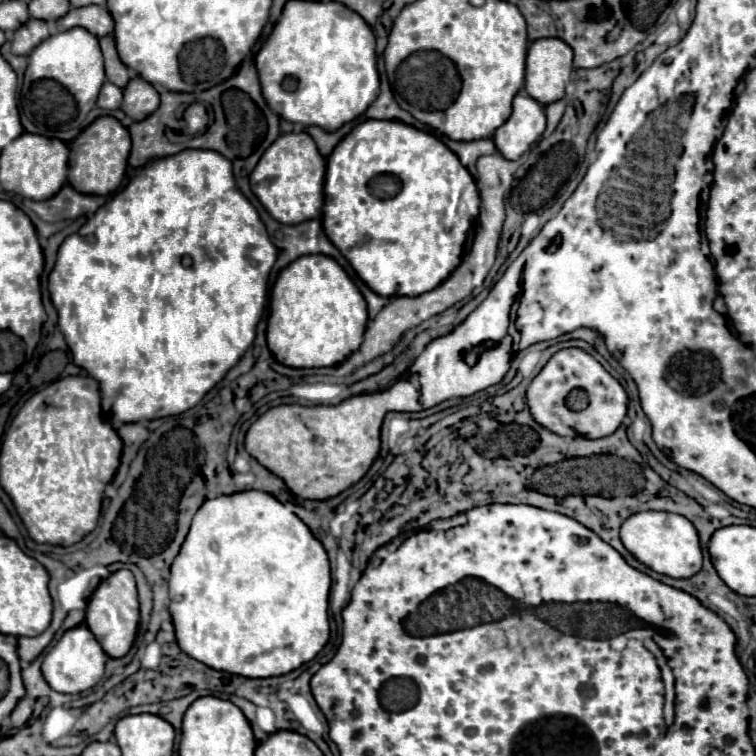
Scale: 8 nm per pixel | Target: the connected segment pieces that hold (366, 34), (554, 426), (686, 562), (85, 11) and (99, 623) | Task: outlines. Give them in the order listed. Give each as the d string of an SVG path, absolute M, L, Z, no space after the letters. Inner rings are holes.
M287 2L271 36L259 50L255 64L263 96L275 114L289 122L319 126L325 132L335 132L361 116L379 92L375 36L357 12L339 2Z
M567 348L553 354L553 358L545 364L545 368L533 378L533 382L527 388L527 405L533 418L541 426L559 436L569 436L573 432L573 434L583 434L587 438L605 438L613 434L623 422L627 414L627 394L623 386L591 354L579 348ZM573 388L583 388L583 390L573 390ZM565 404L569 410L581 410L581 412L567 412Z
M637 512L629 516L621 526L621 540L625 548L643 564L659 574L671 578L691 578L703 566L703 552L695 526L681 514L673 512Z
M85 6L85 8L71 8L65 18L57 20L57 30L65 32L75 26L89 30L93 36L103 38L113 32L113 18L103 6Z
M119 570L99 584L99 588L93 592L89 600L85 624L95 634L97 642L101 642L101 648L107 652L107 656L121 658L131 650L139 624L139 600L137 600L135 578L129 570Z

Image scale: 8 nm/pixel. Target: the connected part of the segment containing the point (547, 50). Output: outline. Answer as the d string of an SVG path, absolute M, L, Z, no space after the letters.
M541 38L527 54L525 90L539 104L547 106L565 94L573 72L573 50L559 38Z

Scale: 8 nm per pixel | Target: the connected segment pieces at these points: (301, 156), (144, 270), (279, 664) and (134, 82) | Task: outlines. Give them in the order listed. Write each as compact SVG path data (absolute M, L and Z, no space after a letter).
M307 132L281 134L261 156L261 162L251 172L251 190L265 210L281 224L299 224L321 214L325 182L325 158L319 154L313 138Z
M183 150L173 156L157 158L143 166L141 174L133 178L117 196L103 204L89 220L61 244L55 268L49 274L49 294L59 312L59 328L73 354L73 362L87 370L99 382L101 406L109 420L141 422L165 416L177 416L195 404L239 362L245 350L255 340L255 328L263 316L267 298L267 278L277 260L277 248L259 220L251 202L235 188L231 162L215 150Z
M247 490L247 492L239 492L239 494L231 494L231 496L219 496L213 500L205 500L201 510L193 518L193 526L189 528L189 538L185 538L185 546L181 546L181 554L177 554L177 558L173 560L173 566L171 566L169 612L173 618L177 644L181 646L181 650L185 654L189 654L191 658L195 658L215 670L249 676L249 678L283 676L295 668L299 668L301 664L309 662L311 658L315 658L329 640L328 607L332 583L331 573L327 551L321 546L321 542L311 534L311 530L295 516L295 504L291 504L291 499L281 502L267 492Z
M141 76L129 80L127 88L123 90L123 104L121 110L133 118L135 122L145 120L159 108L159 92L145 82Z

